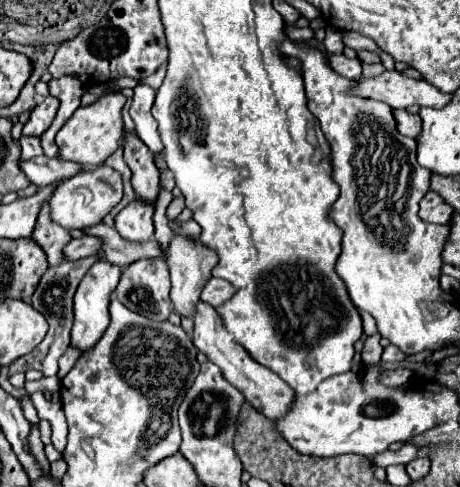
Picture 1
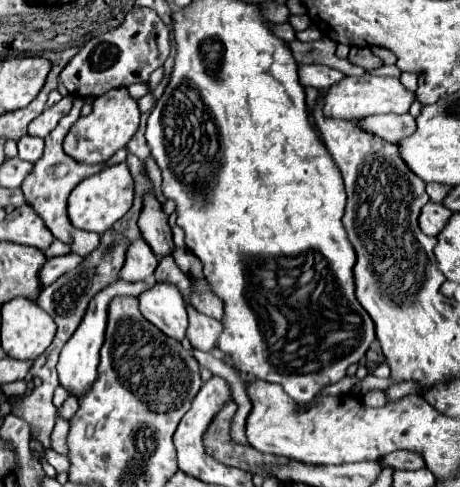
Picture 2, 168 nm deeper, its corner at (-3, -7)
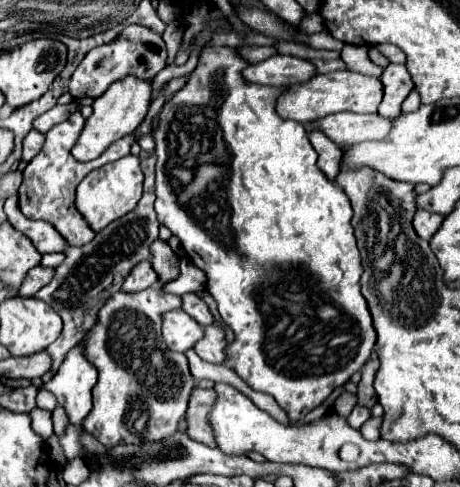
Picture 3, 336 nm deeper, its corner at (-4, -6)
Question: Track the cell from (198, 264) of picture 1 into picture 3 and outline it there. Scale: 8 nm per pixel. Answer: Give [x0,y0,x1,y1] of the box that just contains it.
[193,326,225,364]

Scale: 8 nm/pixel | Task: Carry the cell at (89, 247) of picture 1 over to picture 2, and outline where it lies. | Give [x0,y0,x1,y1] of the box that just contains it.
[40,253,82,285]

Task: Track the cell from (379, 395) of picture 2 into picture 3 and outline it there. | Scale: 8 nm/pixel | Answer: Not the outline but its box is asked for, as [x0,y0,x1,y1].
[347,406,369,428]

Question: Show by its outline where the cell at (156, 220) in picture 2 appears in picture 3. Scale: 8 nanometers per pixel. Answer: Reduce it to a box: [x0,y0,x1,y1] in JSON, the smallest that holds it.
[151,242,179,286]

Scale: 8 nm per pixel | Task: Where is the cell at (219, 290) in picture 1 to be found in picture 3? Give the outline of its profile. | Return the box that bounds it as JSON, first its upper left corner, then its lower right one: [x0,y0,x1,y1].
[183,294,213,328]

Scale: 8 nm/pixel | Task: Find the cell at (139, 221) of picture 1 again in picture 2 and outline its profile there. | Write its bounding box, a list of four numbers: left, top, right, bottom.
[120,239,158,281]

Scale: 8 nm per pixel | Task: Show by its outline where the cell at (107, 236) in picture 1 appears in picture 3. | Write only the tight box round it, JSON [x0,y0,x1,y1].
[19,112,135,246]

